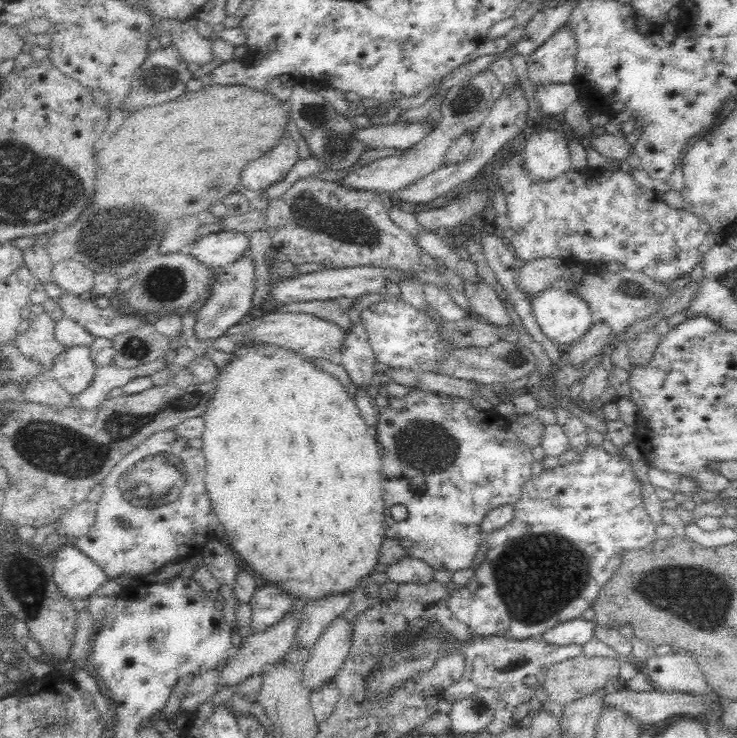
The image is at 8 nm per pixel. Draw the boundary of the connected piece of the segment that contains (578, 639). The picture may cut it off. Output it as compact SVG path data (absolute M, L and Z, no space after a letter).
M576 618L560 624L544 632L541 636L545 642L556 644L557 646L570 646L570 644L584 645L594 637L596 623L590 620Z

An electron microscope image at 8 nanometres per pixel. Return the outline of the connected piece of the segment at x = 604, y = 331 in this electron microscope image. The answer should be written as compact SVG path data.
M595 320L592 326L571 345L568 352L570 365L580 368L584 362L600 353L600 350L610 342L611 328L608 324Z

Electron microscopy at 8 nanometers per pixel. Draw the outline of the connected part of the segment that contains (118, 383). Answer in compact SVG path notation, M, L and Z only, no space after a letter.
M164 357L140 363L134 368L120 368L114 364L95 368L92 384L78 396L71 396L72 407L92 410L99 407L115 389L122 389L130 380L136 377L151 376L160 369L169 366L171 357Z

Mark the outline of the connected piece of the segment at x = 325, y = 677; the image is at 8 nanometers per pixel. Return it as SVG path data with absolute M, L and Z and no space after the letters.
M343 616L334 620L319 634L306 665L302 666L302 683L312 694L341 669L352 645L353 622Z

